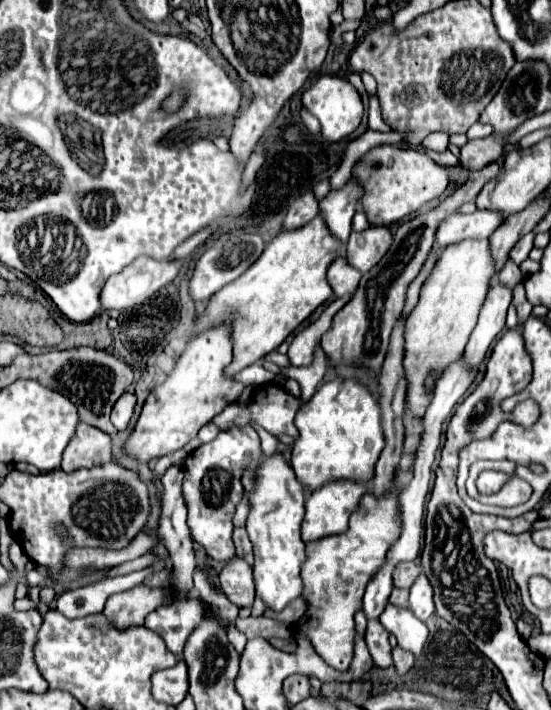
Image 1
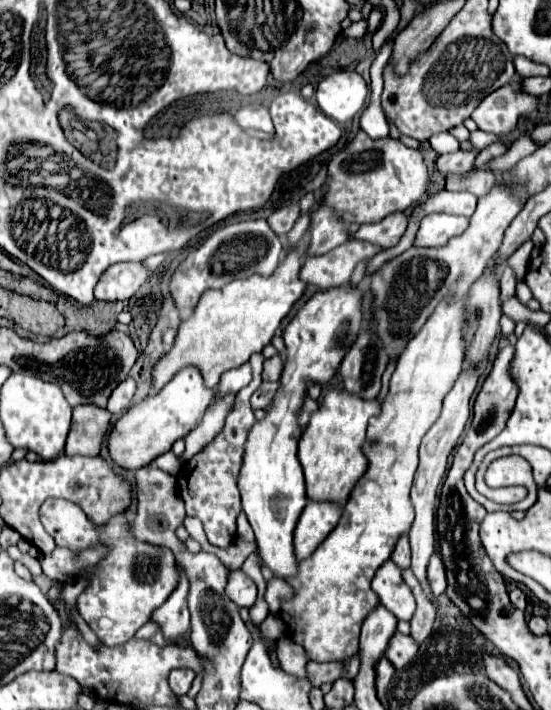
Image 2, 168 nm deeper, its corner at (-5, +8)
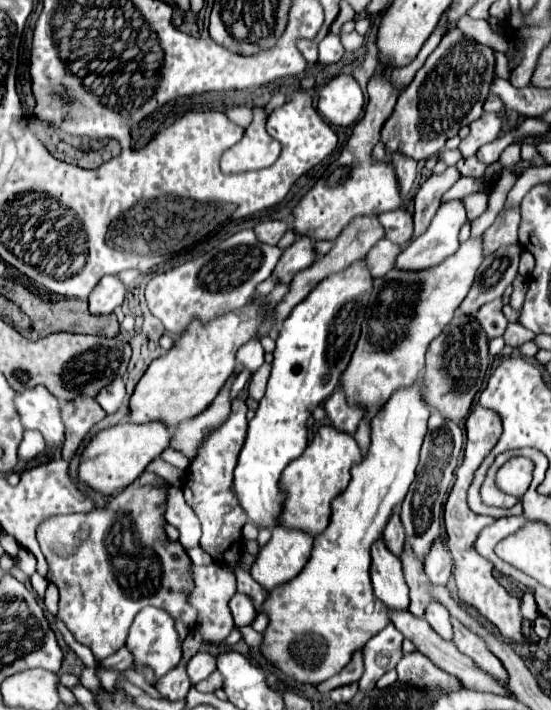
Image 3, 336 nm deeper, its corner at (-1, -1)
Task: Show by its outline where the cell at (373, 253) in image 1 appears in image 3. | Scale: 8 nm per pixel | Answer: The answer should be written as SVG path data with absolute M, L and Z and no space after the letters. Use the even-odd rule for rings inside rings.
M405 209L379 215L379 223L385 229L385 239L389 239L391 243L403 245L413 235L413 219Z

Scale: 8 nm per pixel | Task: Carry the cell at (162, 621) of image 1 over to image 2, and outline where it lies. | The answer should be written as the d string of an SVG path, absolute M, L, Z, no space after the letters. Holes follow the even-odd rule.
M147 622L145 626L141 626L141 630L137 630L135 638L139 638L139 640L149 640L149 642L155 642L155 644L159 644L159 646L165 646L165 644L167 644L167 642L163 640L163 634L161 634L159 626L153 624L153 622Z

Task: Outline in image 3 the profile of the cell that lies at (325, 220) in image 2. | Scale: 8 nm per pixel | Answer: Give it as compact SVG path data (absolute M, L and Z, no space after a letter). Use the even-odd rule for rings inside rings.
M297 237L295 243L283 251L273 273L279 277L281 283L291 283L293 277L299 271L311 267L315 259L317 259L317 251L313 241L309 237Z

